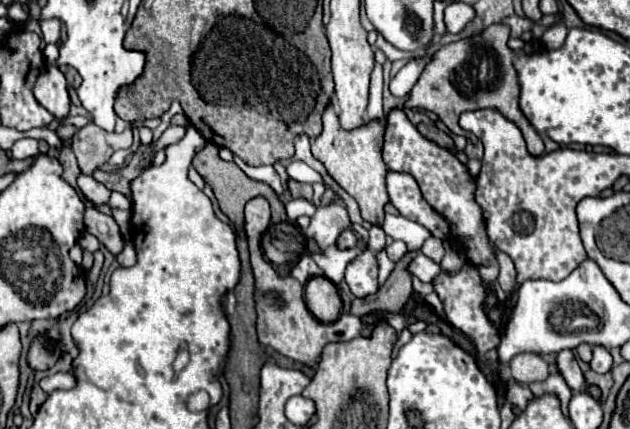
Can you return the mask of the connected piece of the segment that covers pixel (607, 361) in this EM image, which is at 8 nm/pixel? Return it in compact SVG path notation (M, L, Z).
M594 346L592 352L594 352L594 356L592 356L592 362L590 362L590 368L594 372L598 372L598 374L606 374L612 368L610 352L606 348L602 348L602 346Z

